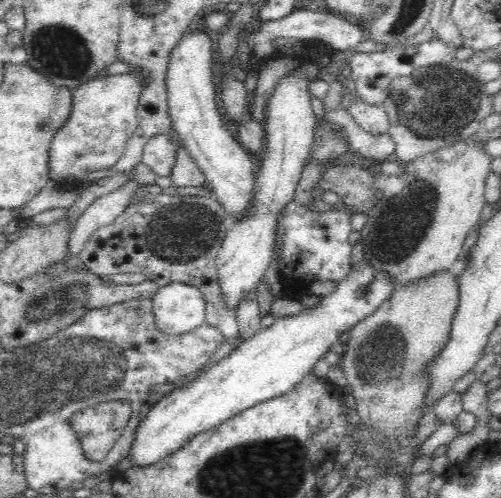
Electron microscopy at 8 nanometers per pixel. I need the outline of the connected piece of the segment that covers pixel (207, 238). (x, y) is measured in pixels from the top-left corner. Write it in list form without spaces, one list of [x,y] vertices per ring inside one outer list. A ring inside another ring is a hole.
[[[166,193],[151,195],[137,203],[128,205],[126,209],[111,223],[96,230],[80,252],[80,260],[87,268],[100,277],[108,278],[113,274],[135,272],[147,276],[147,280],[157,285],[189,284],[196,286],[202,293],[206,303],[206,323],[217,328],[225,339],[236,338],[239,333],[238,321],[234,312],[228,312],[222,294],[218,288],[216,276],[216,256],[221,248],[227,231],[234,225],[231,217],[225,213],[223,205],[215,196],[201,197],[194,195],[167,195]]]

